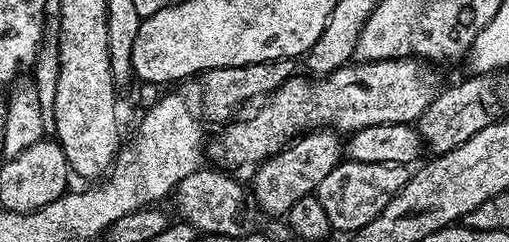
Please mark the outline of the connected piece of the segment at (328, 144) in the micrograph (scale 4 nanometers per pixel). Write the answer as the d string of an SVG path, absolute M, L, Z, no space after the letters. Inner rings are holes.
M312 130L291 141L255 169L250 196L255 207L268 216L287 217L290 206L301 198L313 195L316 187L342 163L342 136L335 130ZM341 140L341 144L340 144ZM253 196L253 197L252 197ZM260 208L261 209L260 209Z

